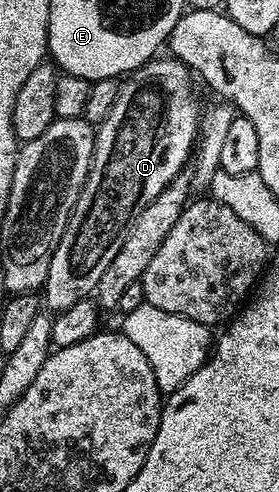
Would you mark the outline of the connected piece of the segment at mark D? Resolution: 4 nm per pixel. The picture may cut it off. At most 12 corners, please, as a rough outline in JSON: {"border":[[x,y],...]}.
{"border":[[153,57],[96,127],[42,303],[89,298],[198,138],[193,72]]}

